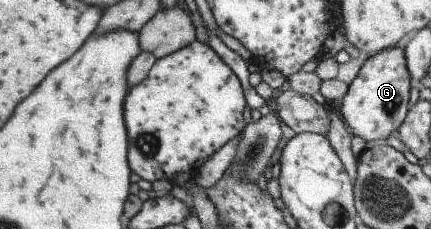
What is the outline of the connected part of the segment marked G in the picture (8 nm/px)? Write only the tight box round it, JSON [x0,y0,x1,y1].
[339,47,412,145]

